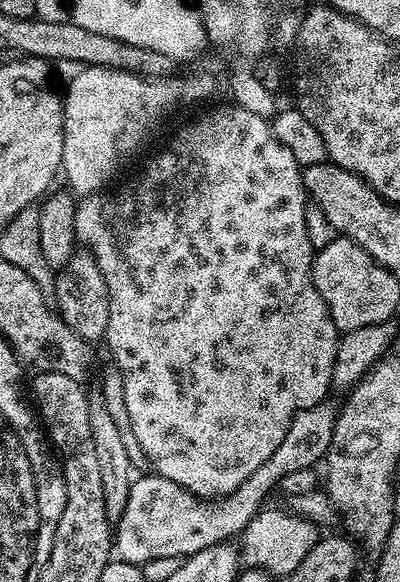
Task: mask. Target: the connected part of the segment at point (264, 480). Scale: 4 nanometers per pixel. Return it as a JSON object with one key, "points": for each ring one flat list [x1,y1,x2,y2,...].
{"points":[[329,402,300,412,291,422,287,438,279,442,275,454,271,454,271,458,267,458,267,462,263,462,263,466,259,466,259,470,255,470,255,474,251,474,251,478,247,478,247,482,243,482,243,486,239,486,230,496,203,500,162,476,138,475,131,486,131,494,127,494,127,506,123,506,123,514,115,522,116,555,127,563,148,566,152,560,176,561,193,556,207,546,224,544,240,537,249,525,249,519,256,516,266,503,265,495,280,485,283,474,313,468,324,461,333,441,337,413,338,409,332,408]]}

